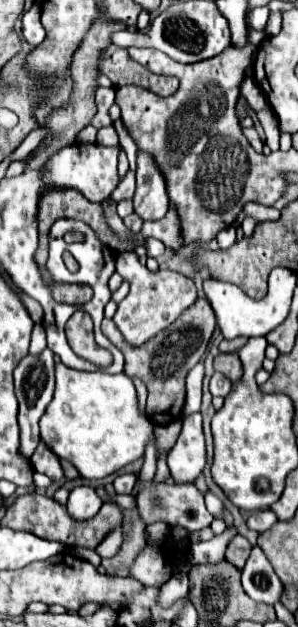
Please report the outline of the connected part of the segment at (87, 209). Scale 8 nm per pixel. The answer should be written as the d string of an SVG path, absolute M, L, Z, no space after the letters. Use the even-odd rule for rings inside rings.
M48 189L40 195L40 201L38 201L38 211L36 211L36 223L38 223L39 231L39 245L35 254L35 261L39 267L44 267L48 258L48 231L52 227L54 221L58 219L80 219L84 221L86 225L90 225L92 229L98 234L99 239L106 247L112 250L120 251L132 251L134 245L122 245L120 243L120 237L114 234L112 229L106 225L104 221L104 215L102 215L102 205L100 203L92 203L88 201L82 193L78 193L76 189Z

